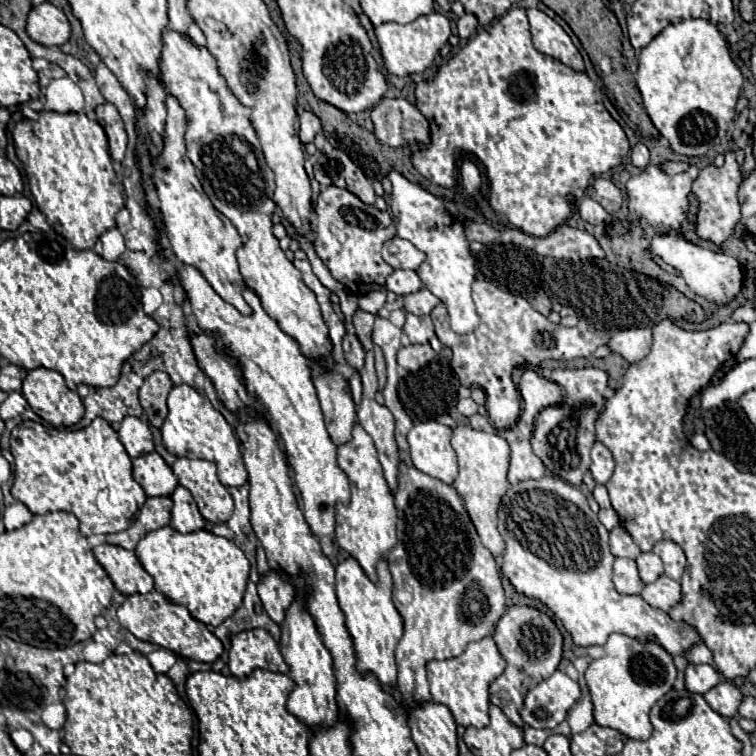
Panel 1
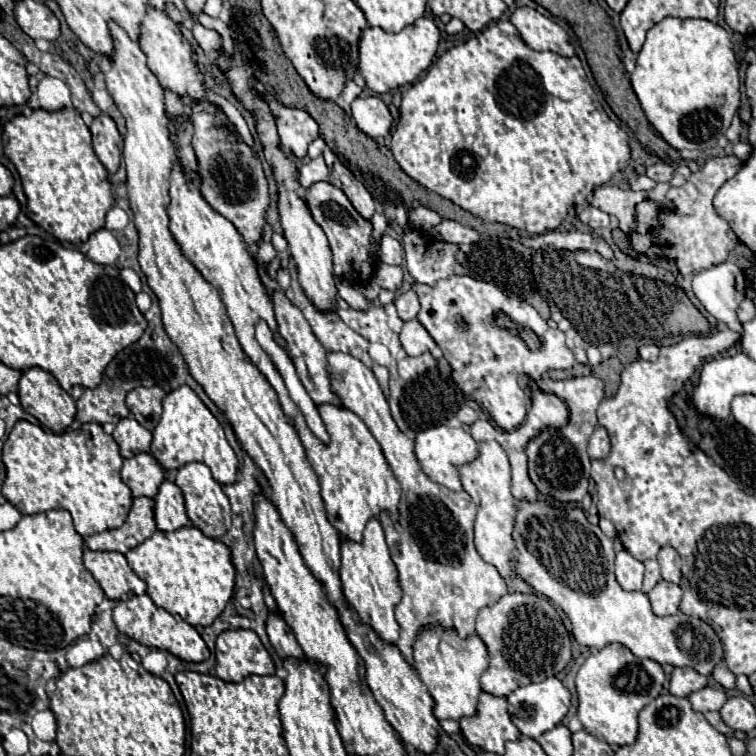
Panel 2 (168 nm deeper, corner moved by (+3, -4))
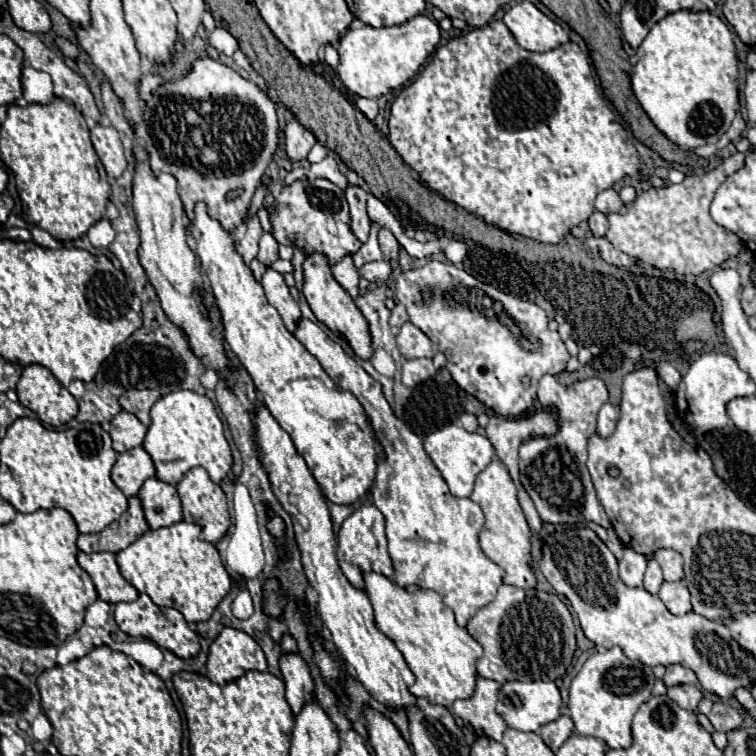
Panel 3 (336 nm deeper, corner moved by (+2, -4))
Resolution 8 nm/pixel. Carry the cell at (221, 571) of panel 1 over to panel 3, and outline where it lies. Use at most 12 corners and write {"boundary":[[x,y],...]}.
{"boundary":[[201,527],[149,529],[117,553],[121,575],[189,623],[233,585]]}

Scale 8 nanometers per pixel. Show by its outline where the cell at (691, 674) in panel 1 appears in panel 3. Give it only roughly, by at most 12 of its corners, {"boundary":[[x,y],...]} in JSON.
{"boundary":[[669,665],[665,685],[697,685],[697,675],[683,665]]}

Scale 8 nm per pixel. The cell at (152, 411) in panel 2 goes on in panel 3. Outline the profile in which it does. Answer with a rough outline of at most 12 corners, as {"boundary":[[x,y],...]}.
{"boundary":[[131,389],[119,405],[143,425],[151,423],[149,411],[159,399],[157,389]]}

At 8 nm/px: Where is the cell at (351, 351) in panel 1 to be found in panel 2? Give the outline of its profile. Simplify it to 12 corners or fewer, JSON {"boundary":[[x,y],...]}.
{"boundary":[[328,351],[334,395],[402,487],[396,647],[420,627],[474,635],[508,589],[474,547],[476,505],[422,471],[374,373]]}

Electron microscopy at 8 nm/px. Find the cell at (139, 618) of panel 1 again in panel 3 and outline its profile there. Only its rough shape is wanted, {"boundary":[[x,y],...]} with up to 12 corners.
{"boundary":[[145,593],[115,605],[123,633],[149,639],[181,659],[201,651],[177,609]]}

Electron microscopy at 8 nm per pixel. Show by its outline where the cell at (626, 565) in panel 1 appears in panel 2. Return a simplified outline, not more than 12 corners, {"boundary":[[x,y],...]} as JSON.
{"boundary":[[626,549],[616,553],[616,579],[640,591],[644,565]]}

